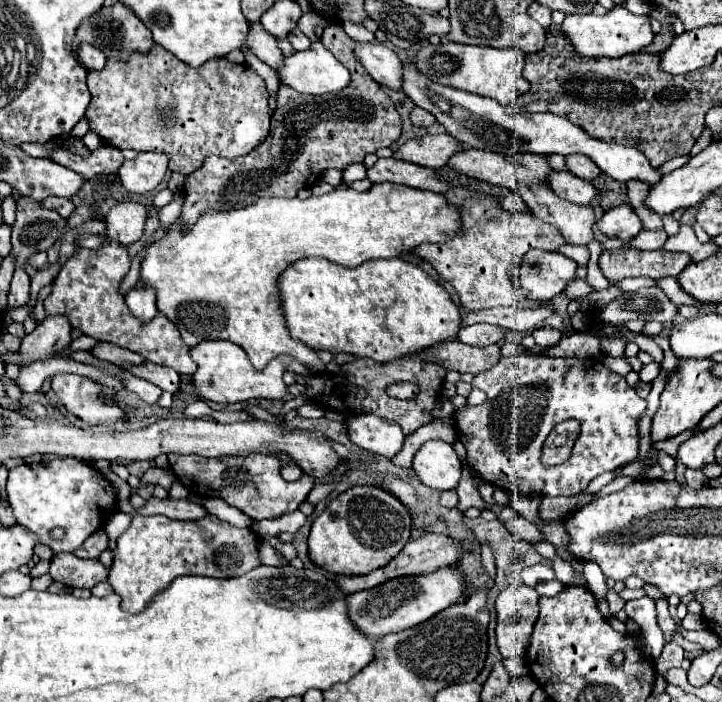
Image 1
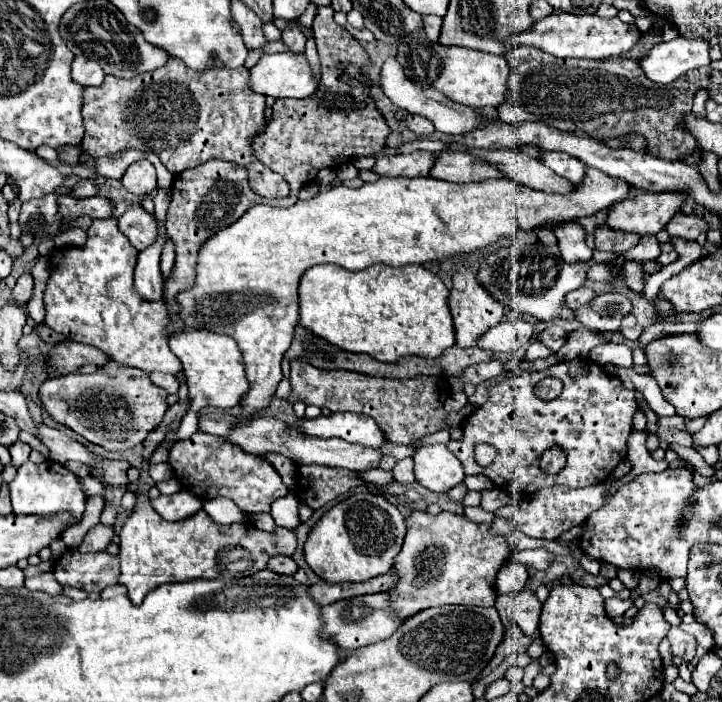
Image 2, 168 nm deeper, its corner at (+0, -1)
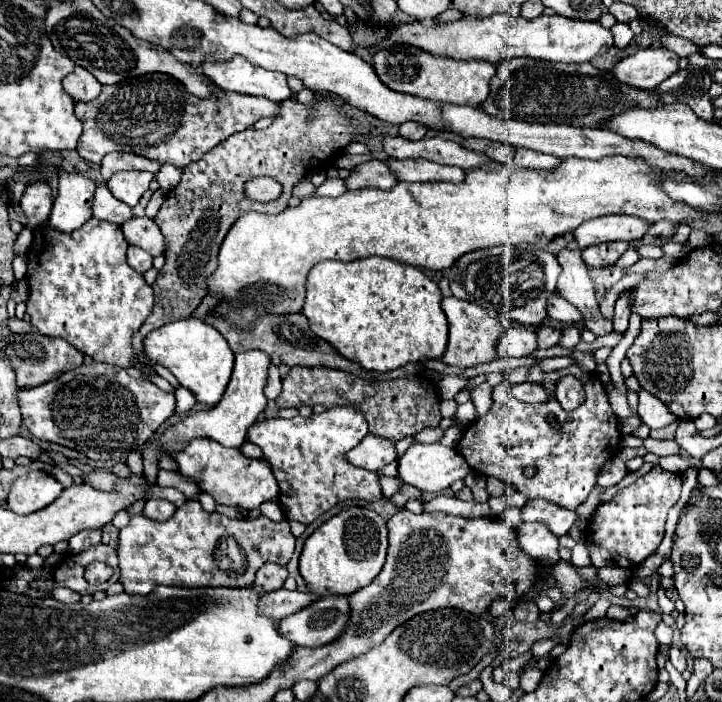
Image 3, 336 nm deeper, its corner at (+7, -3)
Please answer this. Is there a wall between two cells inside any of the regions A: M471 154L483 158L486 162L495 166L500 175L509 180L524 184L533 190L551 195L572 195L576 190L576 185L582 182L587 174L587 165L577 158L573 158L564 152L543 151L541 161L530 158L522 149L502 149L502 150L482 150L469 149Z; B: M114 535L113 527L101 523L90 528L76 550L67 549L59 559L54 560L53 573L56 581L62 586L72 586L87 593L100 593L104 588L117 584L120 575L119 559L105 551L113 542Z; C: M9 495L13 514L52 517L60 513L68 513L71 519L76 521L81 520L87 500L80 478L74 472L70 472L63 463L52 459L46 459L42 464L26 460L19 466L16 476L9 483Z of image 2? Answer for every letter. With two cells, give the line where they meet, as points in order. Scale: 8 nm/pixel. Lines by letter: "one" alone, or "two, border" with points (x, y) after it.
A: two, border (540, 161), (557, 175), (565, 177), (575, 185)
B: two, border (76, 549), (82, 552), (104, 551)
C: one

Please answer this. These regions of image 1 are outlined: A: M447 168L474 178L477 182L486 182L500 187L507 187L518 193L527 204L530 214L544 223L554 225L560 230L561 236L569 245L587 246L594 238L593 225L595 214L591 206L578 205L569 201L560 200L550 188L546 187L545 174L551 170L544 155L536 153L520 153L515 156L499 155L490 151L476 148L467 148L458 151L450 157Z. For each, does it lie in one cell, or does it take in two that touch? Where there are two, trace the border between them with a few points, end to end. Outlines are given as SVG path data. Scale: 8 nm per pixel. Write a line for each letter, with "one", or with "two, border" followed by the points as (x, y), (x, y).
A: one

